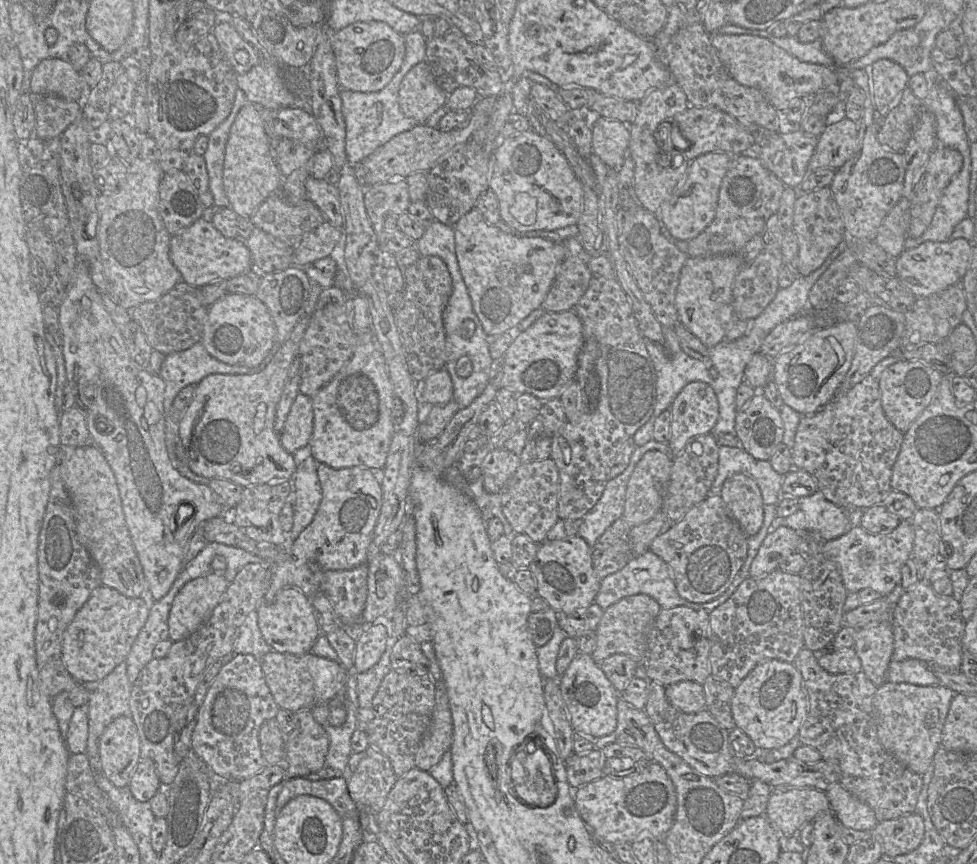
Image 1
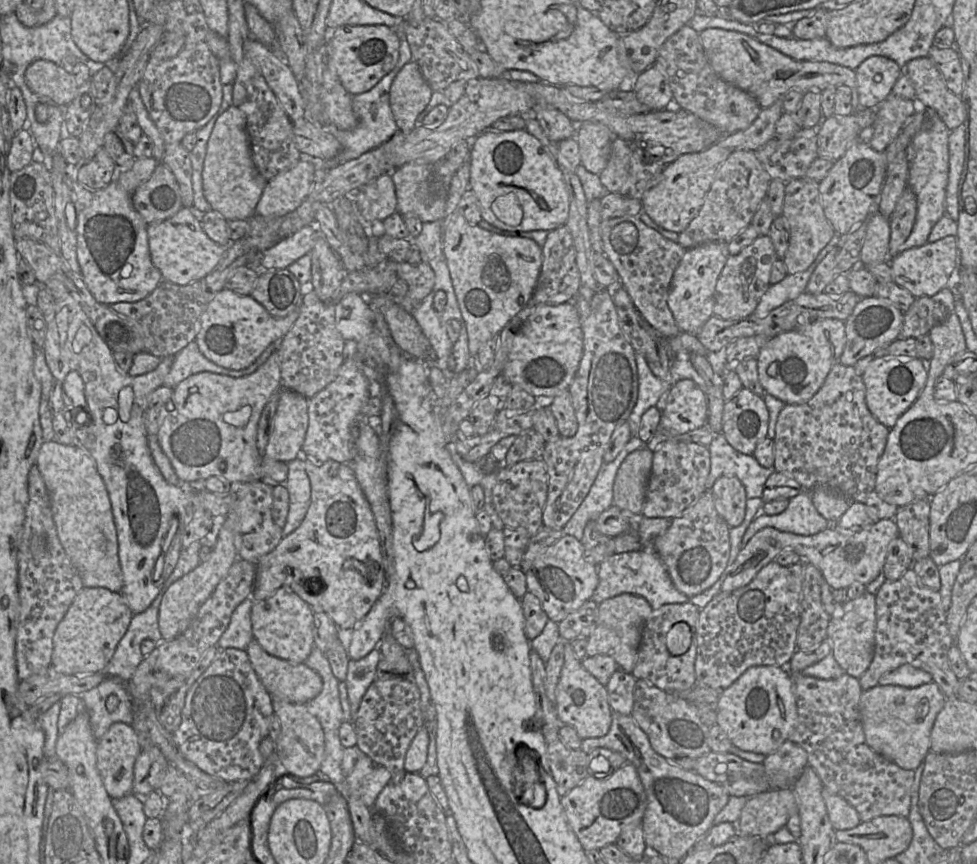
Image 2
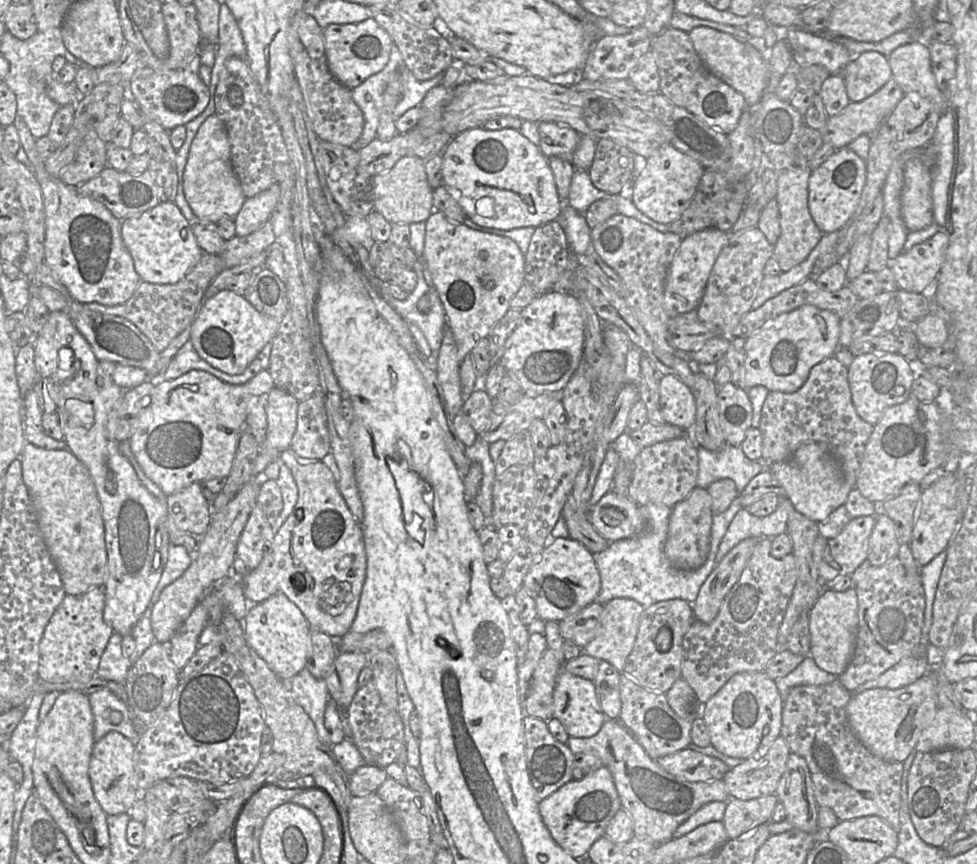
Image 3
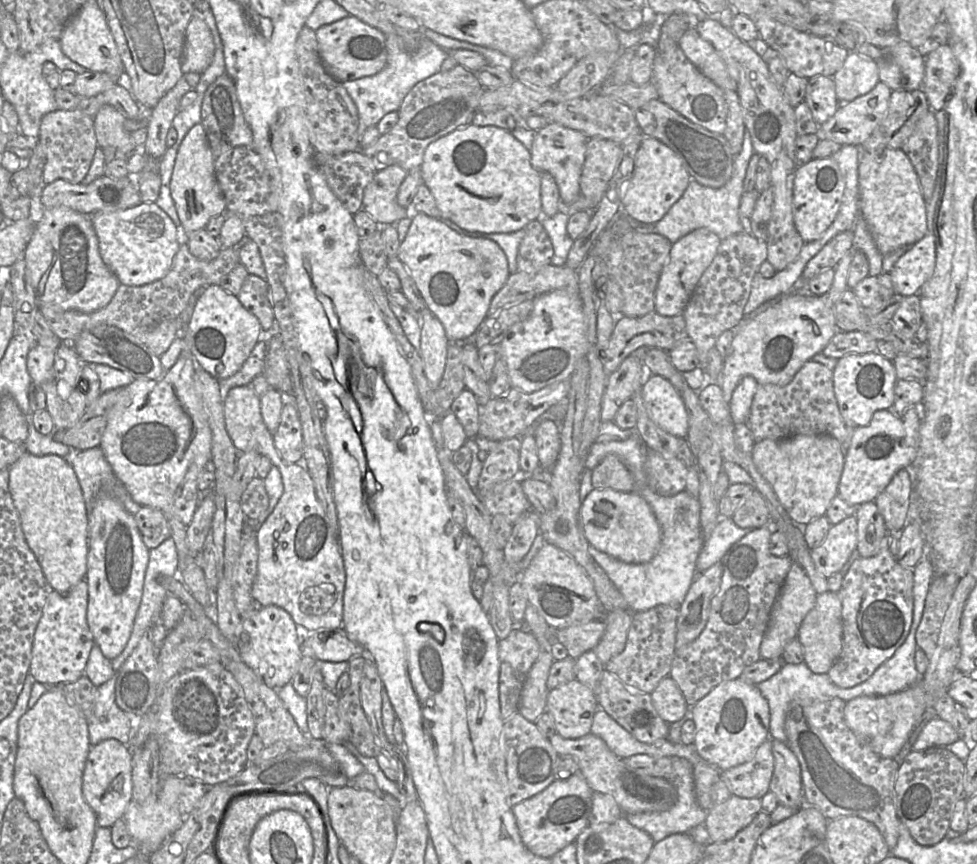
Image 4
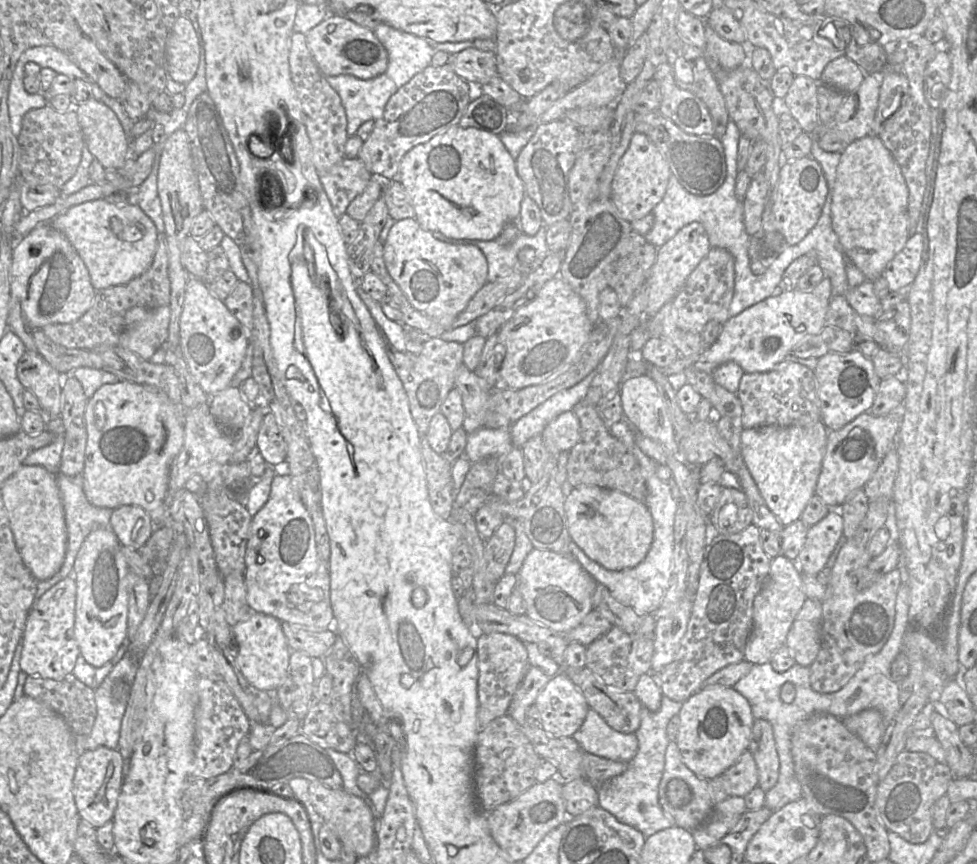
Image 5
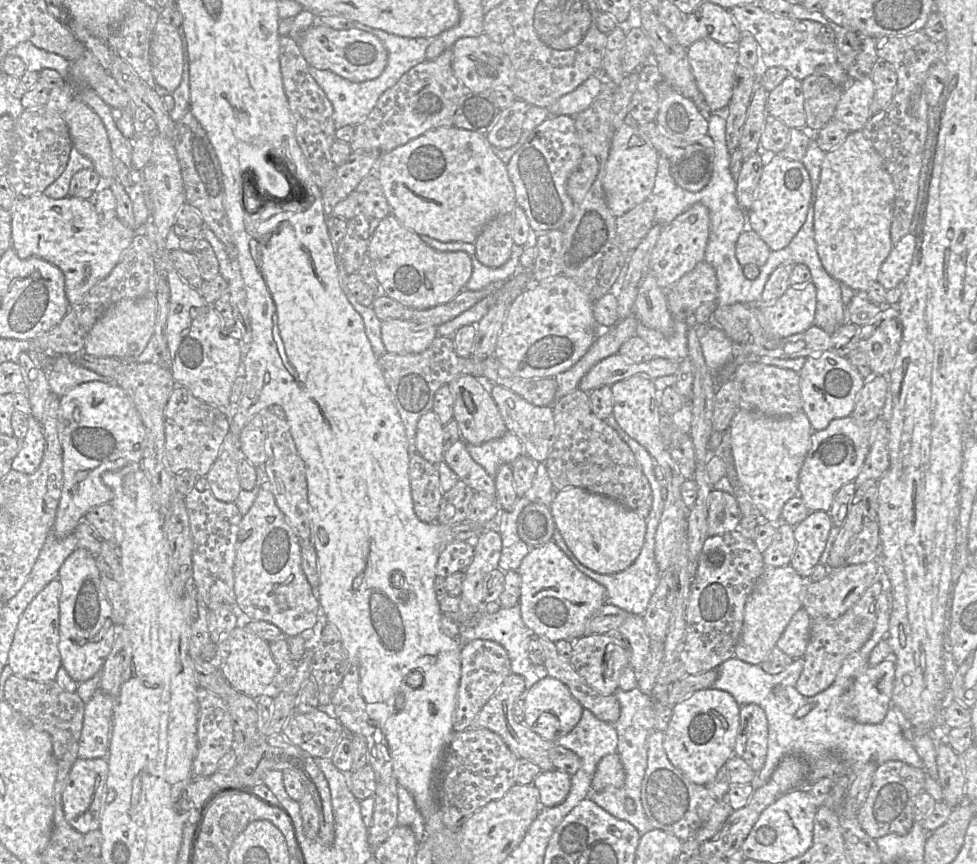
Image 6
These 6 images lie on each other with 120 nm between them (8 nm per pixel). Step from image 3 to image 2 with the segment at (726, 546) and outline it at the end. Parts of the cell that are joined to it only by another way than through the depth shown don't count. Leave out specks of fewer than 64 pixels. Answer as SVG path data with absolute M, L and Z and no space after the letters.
M809 491L789 499L788 507L780 514L768 515L758 513L747 527L742 546L758 531L773 527L780 531L800 535L814 535L833 526L815 508Z

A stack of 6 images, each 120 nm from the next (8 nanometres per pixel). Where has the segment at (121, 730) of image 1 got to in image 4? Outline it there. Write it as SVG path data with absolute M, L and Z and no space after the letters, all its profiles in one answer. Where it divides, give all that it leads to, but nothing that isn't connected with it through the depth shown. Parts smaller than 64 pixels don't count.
M106 739L91 746L88 753L83 777L82 793L96 815L98 827L111 826L123 817L132 796L132 749L116 739Z

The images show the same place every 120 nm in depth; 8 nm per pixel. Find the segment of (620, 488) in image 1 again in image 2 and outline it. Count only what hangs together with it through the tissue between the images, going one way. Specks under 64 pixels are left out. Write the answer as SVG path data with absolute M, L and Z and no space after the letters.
M632 435L613 461L603 463L587 497L562 529L565 535L582 540L586 524L592 520L597 521L602 512L614 505L614 482L624 459L631 452L647 446L647 442Z

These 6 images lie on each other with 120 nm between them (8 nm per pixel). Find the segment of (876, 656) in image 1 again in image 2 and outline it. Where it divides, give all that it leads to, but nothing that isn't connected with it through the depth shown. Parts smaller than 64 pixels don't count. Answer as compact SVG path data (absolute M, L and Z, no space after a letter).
M865 591L854 600L842 604L843 615L831 617L827 628L826 640L832 646L831 654L846 674L859 678L869 667L874 655L876 632L876 600L875 596Z

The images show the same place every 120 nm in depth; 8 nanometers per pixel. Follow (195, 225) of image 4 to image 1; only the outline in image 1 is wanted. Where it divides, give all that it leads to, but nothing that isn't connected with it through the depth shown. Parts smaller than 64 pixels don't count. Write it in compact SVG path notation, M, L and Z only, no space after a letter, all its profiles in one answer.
M246 103L231 126L225 148L223 188L230 208L239 217L251 217L271 195L280 191L283 176L271 156L270 141L259 107Z

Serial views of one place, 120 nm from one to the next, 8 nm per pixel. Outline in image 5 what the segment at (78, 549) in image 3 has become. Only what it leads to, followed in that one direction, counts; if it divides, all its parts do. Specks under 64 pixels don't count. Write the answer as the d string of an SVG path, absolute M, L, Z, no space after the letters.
M22 465L1 487L10 528L20 555L37 581L54 576L62 567L67 530L57 473L42 466Z

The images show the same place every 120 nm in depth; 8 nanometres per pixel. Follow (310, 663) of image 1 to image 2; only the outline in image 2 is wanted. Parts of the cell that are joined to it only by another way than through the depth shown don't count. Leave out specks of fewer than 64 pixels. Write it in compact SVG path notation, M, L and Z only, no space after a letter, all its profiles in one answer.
M255 639L248 645L246 653L258 678L272 697L305 704L321 692L321 676L304 662L293 663L272 656Z

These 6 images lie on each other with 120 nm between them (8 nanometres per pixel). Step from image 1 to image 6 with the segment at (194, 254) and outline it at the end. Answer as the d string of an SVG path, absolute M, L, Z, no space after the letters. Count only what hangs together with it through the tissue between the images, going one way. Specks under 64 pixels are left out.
M35 194L20 197L10 213L11 247L22 259L38 257L59 268L64 275L65 293L69 305L78 303L94 285L110 274L136 235L136 231L125 227L116 215L112 219L101 217L90 199L70 196L53 199L44 194Z

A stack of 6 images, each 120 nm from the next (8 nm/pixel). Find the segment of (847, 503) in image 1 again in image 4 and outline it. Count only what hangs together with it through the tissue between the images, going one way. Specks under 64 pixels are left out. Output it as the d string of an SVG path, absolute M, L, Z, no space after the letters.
M808 361L787 385L758 384L747 427L756 441L779 440L794 435L830 435L845 449L855 428L843 419L833 389L833 370Z

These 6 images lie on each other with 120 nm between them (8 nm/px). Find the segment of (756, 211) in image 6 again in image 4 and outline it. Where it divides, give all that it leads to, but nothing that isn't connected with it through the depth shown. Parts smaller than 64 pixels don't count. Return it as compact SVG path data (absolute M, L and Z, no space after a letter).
M832 157L812 158L795 170L792 211L796 230L805 243L819 239L835 220L843 202L847 180Z

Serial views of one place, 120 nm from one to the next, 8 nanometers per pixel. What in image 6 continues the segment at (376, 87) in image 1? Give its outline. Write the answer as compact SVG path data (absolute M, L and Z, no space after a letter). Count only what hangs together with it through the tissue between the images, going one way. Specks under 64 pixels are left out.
M316 25L307 31L299 45L311 67L331 71L352 82L376 79L387 65L387 51L383 43L376 36L359 29L335 30Z

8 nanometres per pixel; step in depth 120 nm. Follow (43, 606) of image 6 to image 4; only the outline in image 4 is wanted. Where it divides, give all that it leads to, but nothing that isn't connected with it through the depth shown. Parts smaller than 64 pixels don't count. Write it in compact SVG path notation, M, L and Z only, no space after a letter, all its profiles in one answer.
M85 580L73 586L68 592L53 590L46 601L41 618L34 632L29 674L39 683L52 686L75 682L84 676L92 648L93 635L87 623L88 586Z

